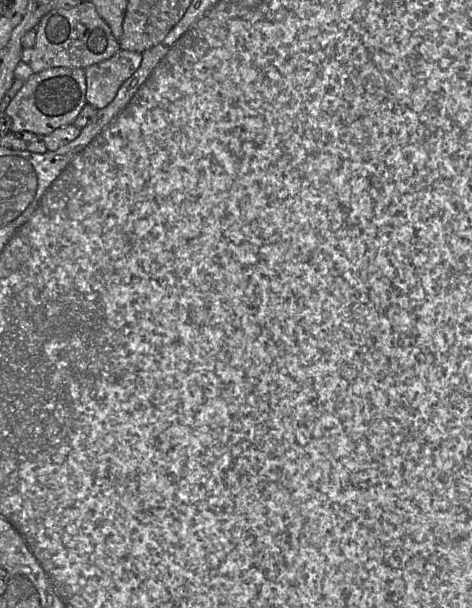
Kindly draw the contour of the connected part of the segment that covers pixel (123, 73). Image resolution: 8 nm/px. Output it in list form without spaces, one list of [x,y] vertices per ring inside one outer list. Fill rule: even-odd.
[[[119,49],[111,58],[86,67],[87,103],[97,110],[106,107],[141,62],[140,52]]]

